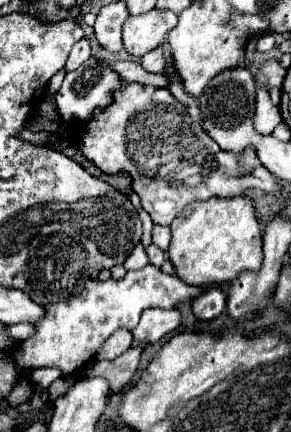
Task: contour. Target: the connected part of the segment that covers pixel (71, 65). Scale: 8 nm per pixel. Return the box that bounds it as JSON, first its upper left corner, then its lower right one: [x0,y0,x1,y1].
[65,37,91,71]

